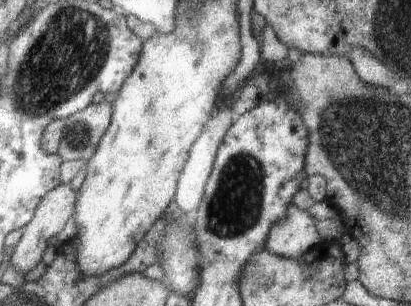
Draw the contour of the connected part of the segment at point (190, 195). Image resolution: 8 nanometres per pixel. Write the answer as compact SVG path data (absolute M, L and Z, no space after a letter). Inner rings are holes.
M221 107L218 111L219 113L205 125L205 129L203 129L201 135L191 146L184 168L181 170L179 179L177 180L174 201L177 203L177 207L179 207L181 213L188 217L192 216L201 203L206 179L211 173L216 151L221 145L224 135L228 132L231 125L233 125L233 121L236 118L235 113L231 108L227 109L226 107Z

